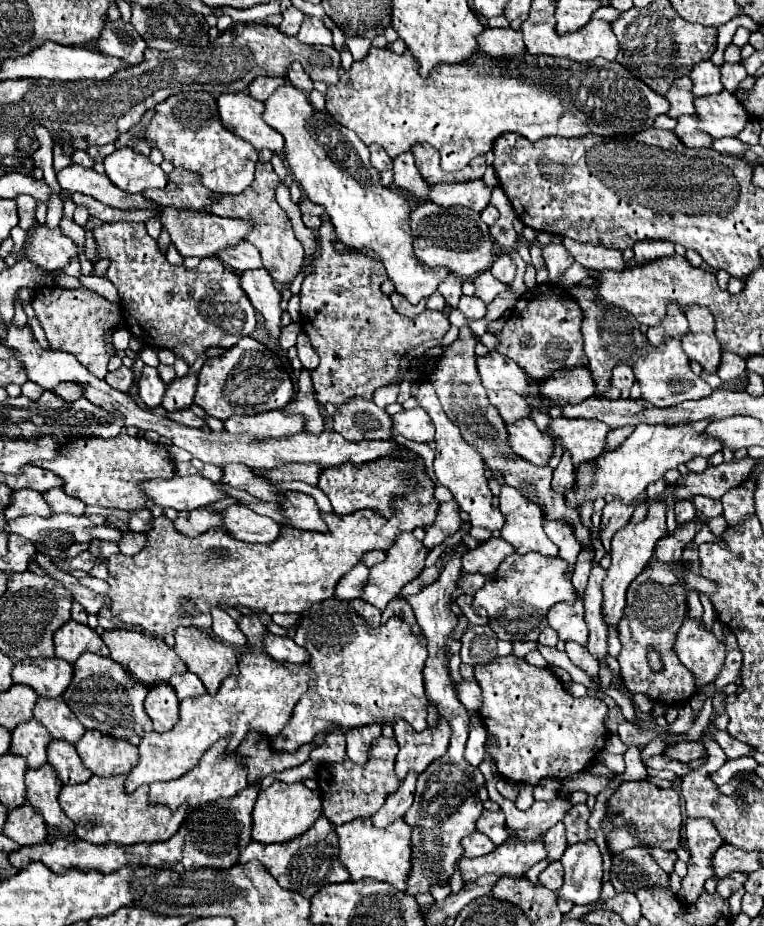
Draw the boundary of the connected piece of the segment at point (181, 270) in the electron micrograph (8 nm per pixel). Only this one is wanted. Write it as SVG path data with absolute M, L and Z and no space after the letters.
M105 223L95 229L95 239L99 245L99 259L111 259L107 269L107 279L119 289L121 295L121 315L127 329L145 345L153 349L171 349L175 355L183 357L189 365L209 347L233 347L241 337L251 335L257 317L251 301L239 285L239 275L231 271L219 257L205 257L195 269L171 265L163 253L159 253L157 241L149 237L145 223Z

